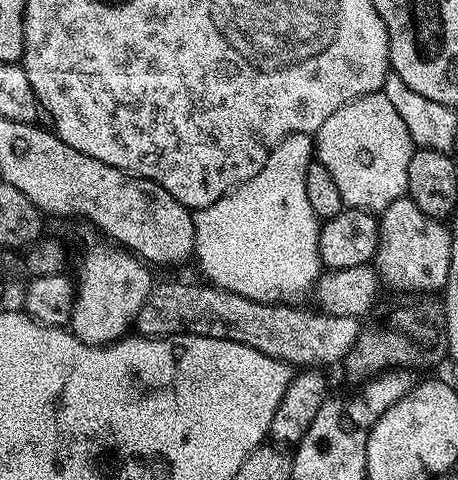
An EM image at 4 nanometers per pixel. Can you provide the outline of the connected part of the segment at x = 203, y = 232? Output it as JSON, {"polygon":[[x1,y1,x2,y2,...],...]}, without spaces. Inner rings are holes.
{"polygon":[[296,132,273,148,266,158,266,166,258,170,254,178,193,215,192,225,196,231,194,250,200,254,207,272,212,274,211,283,215,287,224,288,227,292,260,294,256,292,268,292,287,280,296,284,303,280,311,281,321,271,320,255,316,250,321,221,314,210,310,210,310,202,306,202,306,170,313,162,313,137,306,132]]}

